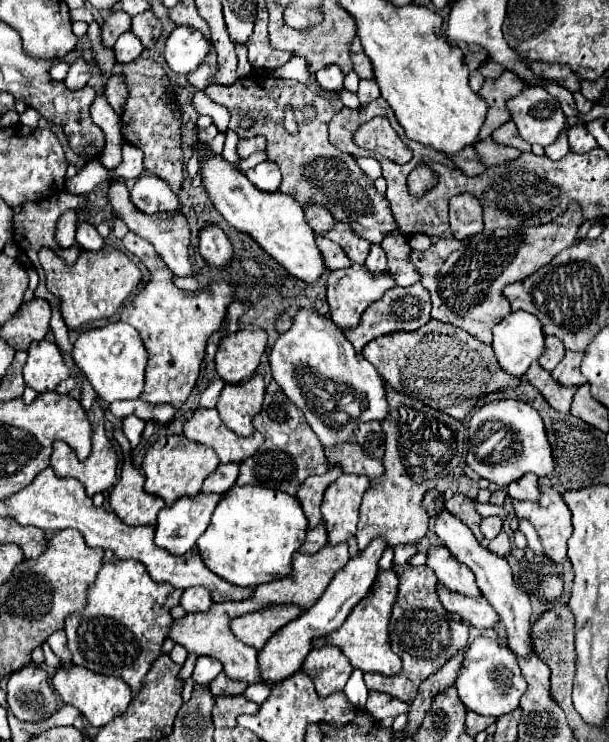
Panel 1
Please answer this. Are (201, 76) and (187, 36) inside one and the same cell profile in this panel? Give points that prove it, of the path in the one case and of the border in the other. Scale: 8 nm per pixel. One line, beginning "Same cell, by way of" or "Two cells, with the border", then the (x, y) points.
Two cells, with the border (186, 76), (187, 74), (190, 74), (190, 71), (195, 71), (203, 63), (204, 57), (206, 57), (208, 51), (212, 49)

